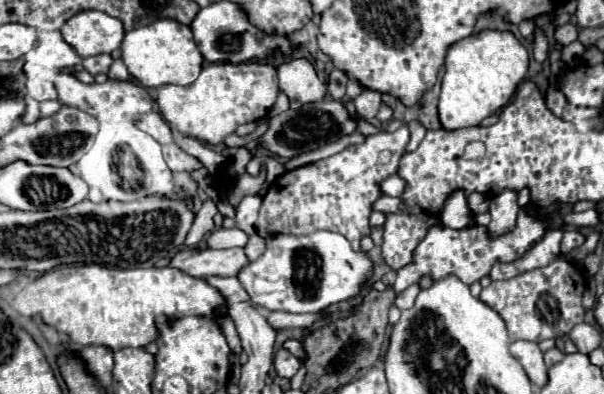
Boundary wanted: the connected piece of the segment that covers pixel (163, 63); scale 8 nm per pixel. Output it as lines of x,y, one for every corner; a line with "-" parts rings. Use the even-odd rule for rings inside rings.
161,18
149,26
125,32
121,44
121,60
125,62
131,76
137,78
145,88
159,88
165,84
187,86
195,82
203,66
203,56
193,42
191,28
171,18

